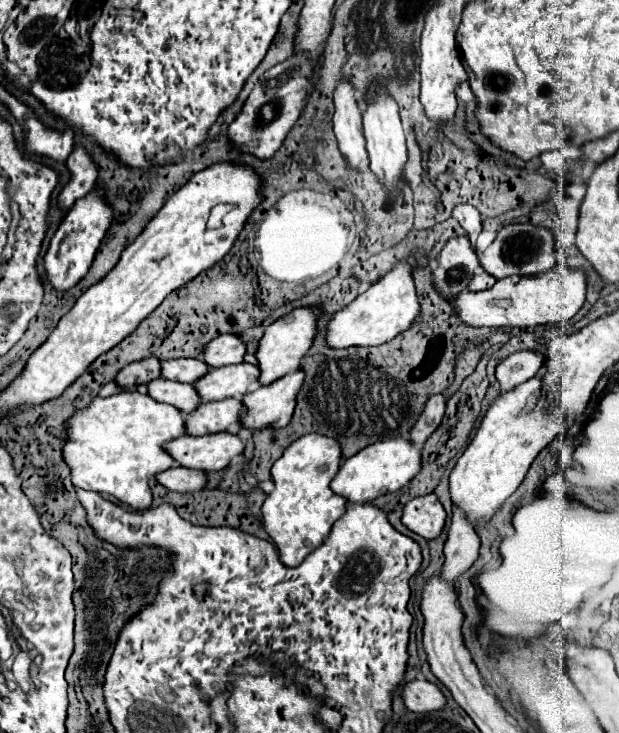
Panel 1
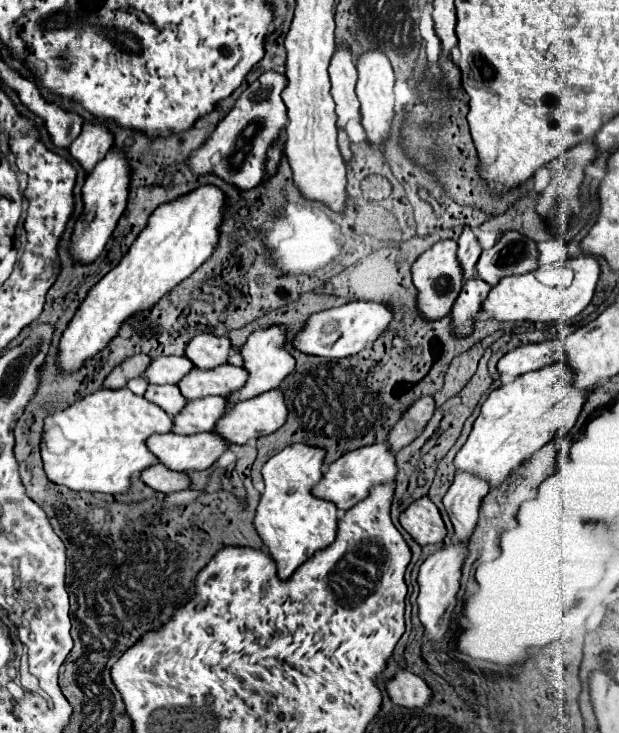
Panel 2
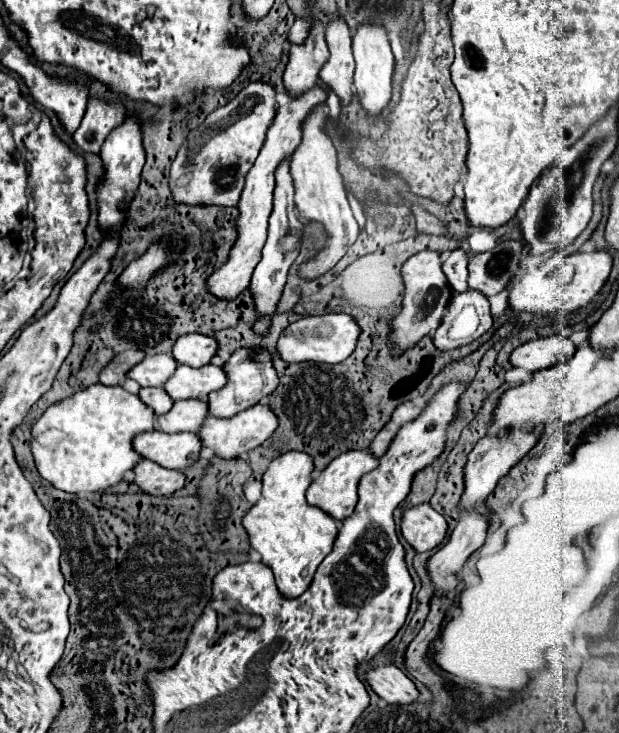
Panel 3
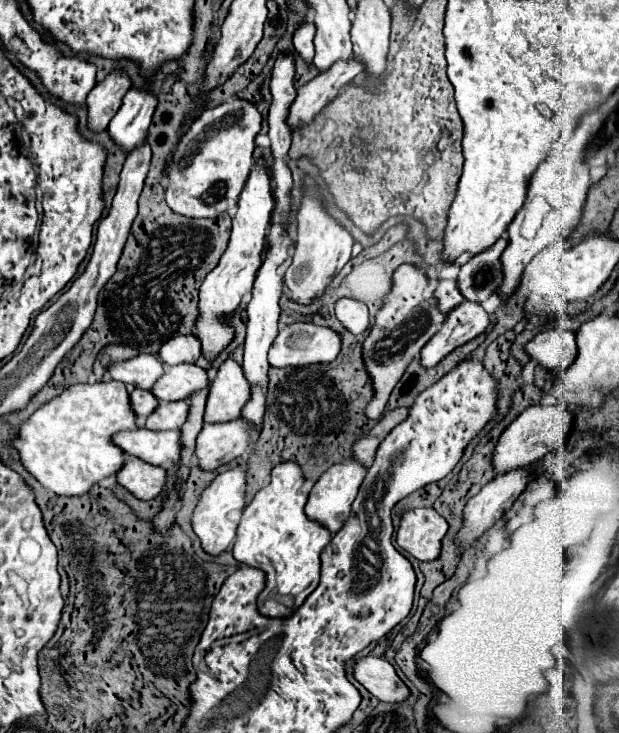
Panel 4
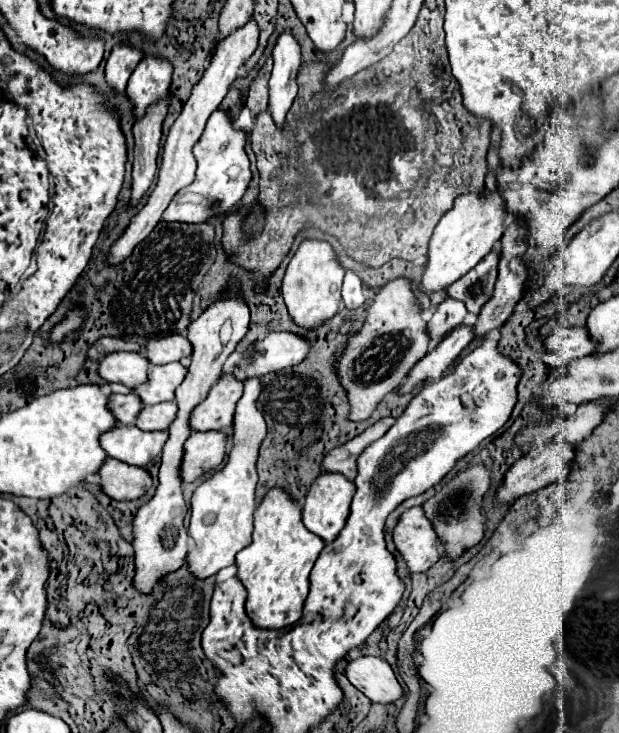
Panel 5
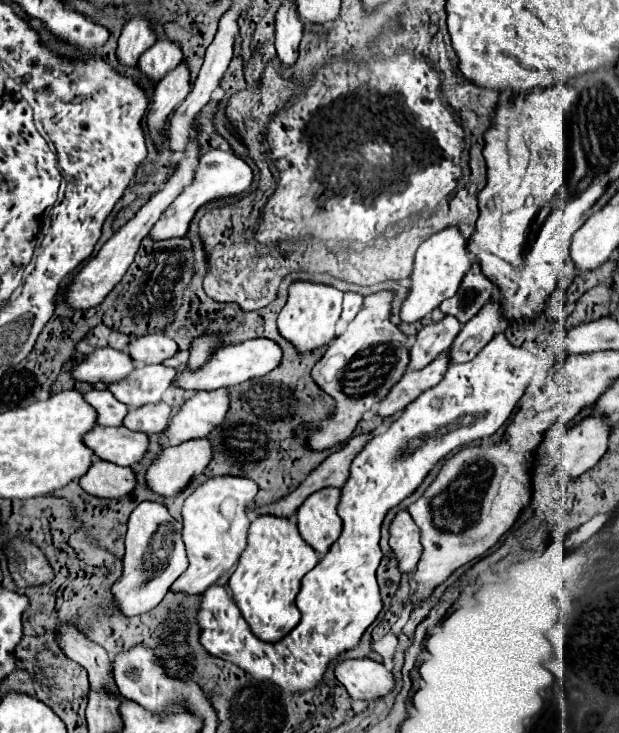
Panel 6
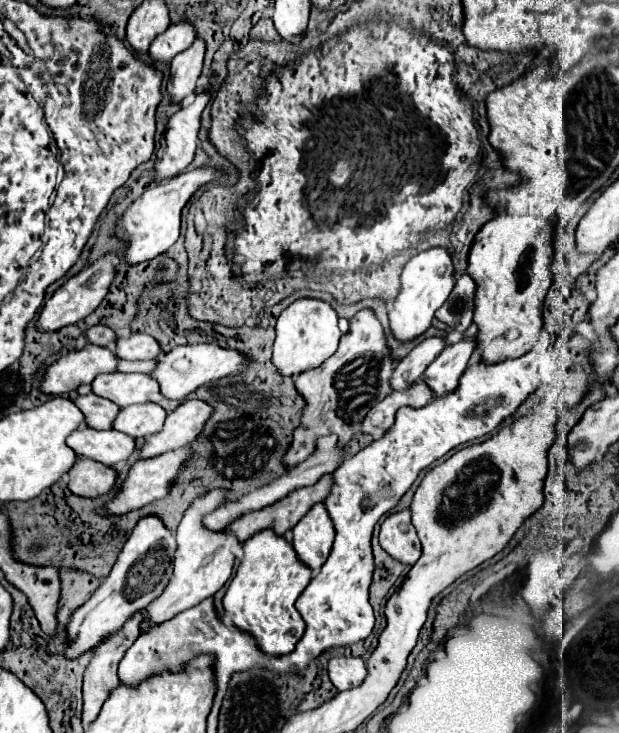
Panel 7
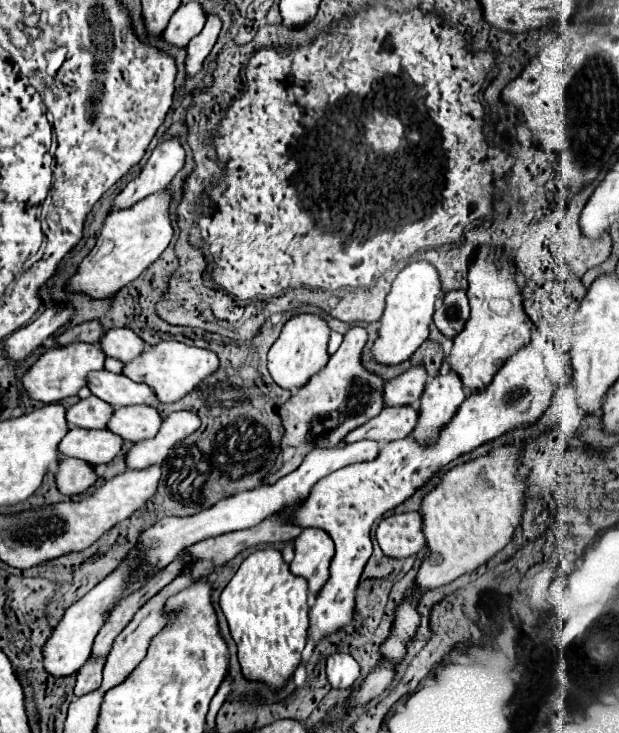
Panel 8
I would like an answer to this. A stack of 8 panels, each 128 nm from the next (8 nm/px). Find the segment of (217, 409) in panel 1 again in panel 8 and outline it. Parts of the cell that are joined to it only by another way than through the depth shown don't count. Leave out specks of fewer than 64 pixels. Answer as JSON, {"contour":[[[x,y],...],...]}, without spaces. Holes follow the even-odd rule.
{"contour":[[[124,406],[114,410],[108,430],[124,442],[140,442],[156,436],[162,426],[162,416],[150,406]]]}

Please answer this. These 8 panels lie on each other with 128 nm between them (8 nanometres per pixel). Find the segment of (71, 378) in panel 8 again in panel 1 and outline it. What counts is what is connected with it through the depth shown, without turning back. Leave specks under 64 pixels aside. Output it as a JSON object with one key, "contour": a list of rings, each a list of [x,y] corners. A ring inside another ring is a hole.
{"contour":[[[176,358],[176,360],[166,360],[162,362],[162,378],[166,380],[176,380],[176,382],[196,382],[208,372],[208,366],[202,360],[194,358]]]}

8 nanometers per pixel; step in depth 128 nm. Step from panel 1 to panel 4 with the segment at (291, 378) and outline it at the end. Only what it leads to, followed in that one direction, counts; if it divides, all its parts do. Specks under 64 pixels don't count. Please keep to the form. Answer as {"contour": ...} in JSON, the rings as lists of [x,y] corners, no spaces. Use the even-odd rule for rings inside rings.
{"contour":[[[242,418],[226,422],[226,424],[204,424],[200,434],[198,434],[198,444],[196,444],[196,458],[198,458],[198,466],[202,470],[216,470],[224,464],[230,464],[232,460],[240,458],[244,454],[244,450],[248,448],[248,444],[252,442],[252,432],[250,432],[250,424],[244,424]]]}

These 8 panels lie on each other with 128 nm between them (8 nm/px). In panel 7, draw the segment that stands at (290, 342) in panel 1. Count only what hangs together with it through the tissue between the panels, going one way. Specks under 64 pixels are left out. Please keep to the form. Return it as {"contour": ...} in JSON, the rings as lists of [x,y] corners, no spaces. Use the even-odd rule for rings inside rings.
{"contour":[[[186,400],[174,412],[168,414],[164,430],[160,434],[148,436],[140,458],[154,458],[168,450],[178,450],[188,446],[204,428],[204,422],[210,418],[212,408],[200,400]]]}

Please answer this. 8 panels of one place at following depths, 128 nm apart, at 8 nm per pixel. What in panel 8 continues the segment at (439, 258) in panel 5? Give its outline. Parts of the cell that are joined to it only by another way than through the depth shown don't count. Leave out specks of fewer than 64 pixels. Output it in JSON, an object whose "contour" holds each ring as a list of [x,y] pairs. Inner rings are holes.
{"contour":[[[412,262],[392,282],[392,290],[386,296],[386,308],[380,318],[378,338],[370,348],[372,360],[384,366],[398,366],[406,362],[416,348],[428,338],[428,326],[432,322],[436,300],[440,298],[440,278],[432,264]]]}

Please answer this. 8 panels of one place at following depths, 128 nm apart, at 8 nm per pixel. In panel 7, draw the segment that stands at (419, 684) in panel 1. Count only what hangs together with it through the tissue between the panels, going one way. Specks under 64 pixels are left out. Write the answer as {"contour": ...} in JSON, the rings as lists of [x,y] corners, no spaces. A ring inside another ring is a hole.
{"contour":[[[336,656],[328,662],[328,672],[330,672],[332,684],[342,692],[342,690],[350,690],[364,682],[366,664],[362,658]]]}

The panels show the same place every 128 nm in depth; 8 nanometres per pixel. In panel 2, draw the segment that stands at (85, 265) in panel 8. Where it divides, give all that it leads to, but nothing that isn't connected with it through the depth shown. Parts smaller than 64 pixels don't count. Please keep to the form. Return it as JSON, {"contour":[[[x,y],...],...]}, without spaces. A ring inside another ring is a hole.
{"contour":[[[264,72],[256,82],[252,82],[236,100],[234,108],[216,124],[214,132],[198,152],[190,152],[186,166],[196,178],[214,174],[226,184],[236,186],[238,190],[250,190],[260,184],[264,176],[266,152],[286,128],[286,106],[282,102],[282,90],[286,88],[286,76],[276,72]]]}

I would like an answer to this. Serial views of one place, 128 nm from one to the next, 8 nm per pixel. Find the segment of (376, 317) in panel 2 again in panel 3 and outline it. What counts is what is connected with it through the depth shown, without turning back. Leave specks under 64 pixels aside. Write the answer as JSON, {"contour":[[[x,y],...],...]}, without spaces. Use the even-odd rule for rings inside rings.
{"contour":[[[324,314],[324,316],[306,316],[292,322],[276,342],[276,352],[284,362],[324,362],[338,364],[346,360],[358,342],[360,328],[348,314]]]}

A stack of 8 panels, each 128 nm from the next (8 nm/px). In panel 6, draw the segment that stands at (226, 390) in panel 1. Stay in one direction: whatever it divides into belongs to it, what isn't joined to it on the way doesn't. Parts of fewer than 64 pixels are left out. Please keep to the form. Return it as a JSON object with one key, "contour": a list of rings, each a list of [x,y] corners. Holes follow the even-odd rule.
{"contour":[[[162,364],[138,366],[134,372],[130,372],[126,380],[108,384],[108,390],[128,408],[138,408],[144,404],[160,402],[162,394],[170,388],[174,376],[176,370],[166,368]]]}

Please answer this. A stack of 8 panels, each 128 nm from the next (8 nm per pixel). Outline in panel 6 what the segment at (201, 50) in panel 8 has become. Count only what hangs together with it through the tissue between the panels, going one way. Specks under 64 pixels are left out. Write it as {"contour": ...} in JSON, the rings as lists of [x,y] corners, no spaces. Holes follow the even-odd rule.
{"contour":[[[180,62],[176,70],[168,72],[168,76],[164,76],[164,80],[158,82],[150,110],[148,110],[148,128],[156,146],[160,146],[164,140],[162,126],[166,118],[174,112],[174,108],[182,104],[190,88],[192,88],[192,82],[190,82],[190,72],[186,62]]]}

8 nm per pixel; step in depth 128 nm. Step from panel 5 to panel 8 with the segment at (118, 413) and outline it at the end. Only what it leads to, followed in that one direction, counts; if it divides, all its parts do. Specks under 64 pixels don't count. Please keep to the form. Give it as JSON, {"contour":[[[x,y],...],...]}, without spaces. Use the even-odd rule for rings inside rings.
{"contour":[[[88,396],[66,410],[68,424],[78,428],[88,428],[88,430],[106,428],[110,416],[112,416],[112,406],[96,396]]]}

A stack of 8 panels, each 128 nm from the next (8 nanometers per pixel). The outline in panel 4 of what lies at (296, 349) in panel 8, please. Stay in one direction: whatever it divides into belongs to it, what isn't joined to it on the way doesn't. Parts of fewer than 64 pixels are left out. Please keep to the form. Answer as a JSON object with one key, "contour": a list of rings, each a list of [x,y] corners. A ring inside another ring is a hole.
{"contour":[[[306,178],[304,200],[302,200],[302,208],[298,210],[298,216],[296,216],[296,226],[298,226],[296,246],[294,246],[294,254],[292,254],[292,264],[284,276],[284,286],[292,294],[290,300],[294,300],[298,304],[312,304],[326,292],[332,278],[352,258],[354,240],[334,218],[330,218],[326,214],[322,202],[316,198],[312,178]]]}

